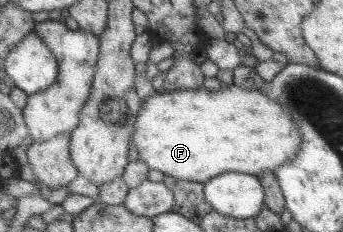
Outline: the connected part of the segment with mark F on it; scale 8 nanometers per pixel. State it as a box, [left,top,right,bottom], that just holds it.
[130,84,301,184]

